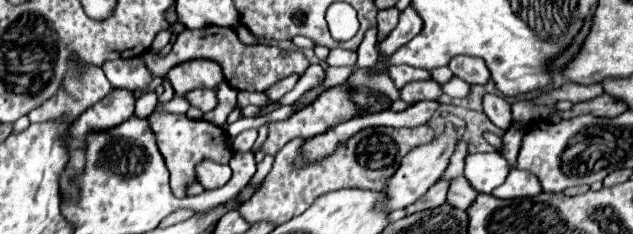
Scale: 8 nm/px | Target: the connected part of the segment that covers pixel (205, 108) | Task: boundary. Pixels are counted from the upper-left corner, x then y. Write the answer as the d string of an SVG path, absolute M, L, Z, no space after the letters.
M199 88L199 90L191 90L185 94L185 98L189 100L191 106L199 108L201 112L209 112L215 108L217 104L217 96L215 96L215 90L211 88Z

